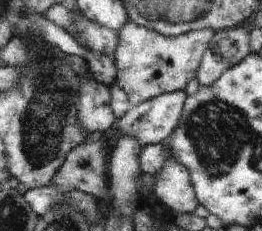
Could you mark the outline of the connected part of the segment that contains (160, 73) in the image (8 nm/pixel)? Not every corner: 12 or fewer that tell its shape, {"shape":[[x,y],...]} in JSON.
{"shape":[[128,21],[115,84],[136,106],[184,91],[214,31],[169,38]]}

